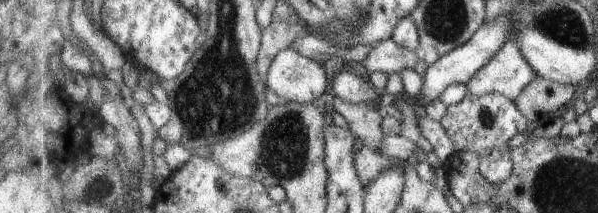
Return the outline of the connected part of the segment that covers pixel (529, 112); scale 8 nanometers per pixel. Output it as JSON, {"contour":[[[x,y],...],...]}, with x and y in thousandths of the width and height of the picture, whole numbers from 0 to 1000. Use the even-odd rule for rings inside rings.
{"contour":[[[900,352],[863,474],[878,540],[898,573],[905,549],[931,531],[938,502],[952,493],[965,427],[970,427],[967,399],[935,390]]]}

